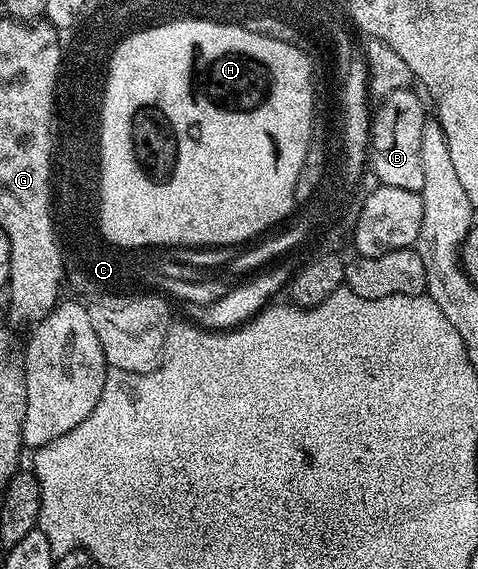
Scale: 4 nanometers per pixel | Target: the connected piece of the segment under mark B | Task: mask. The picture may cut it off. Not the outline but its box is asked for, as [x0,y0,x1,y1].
[370,87,426,192]

